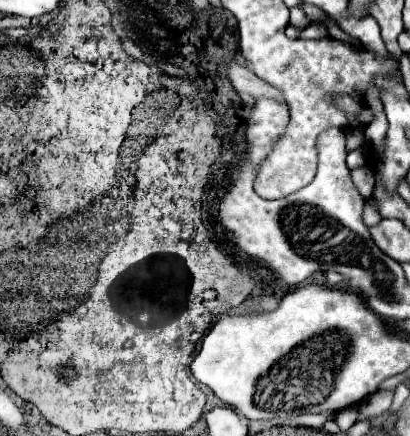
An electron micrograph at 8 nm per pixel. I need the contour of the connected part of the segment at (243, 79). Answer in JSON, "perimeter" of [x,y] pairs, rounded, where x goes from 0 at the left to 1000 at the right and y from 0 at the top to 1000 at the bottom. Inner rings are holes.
{"perimeter":[[[546,144],[551,158],[556,158],[556,181],[566,190],[566,200],[576,209],[595,209],[595,213],[610,213],[615,222],[629,222],[629,218],[649,218],[649,222],[663,222],[663,227],[678,227],[678,232],[693,232],[688,227],[688,213],[668,200],[659,200],[654,190],[634,186],[610,158],[600,154],[585,154],[580,144]]]}

